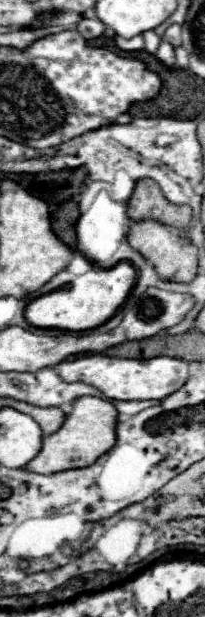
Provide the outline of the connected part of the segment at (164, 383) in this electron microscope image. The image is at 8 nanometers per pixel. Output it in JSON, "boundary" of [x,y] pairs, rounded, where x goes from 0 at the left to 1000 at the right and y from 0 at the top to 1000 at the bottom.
{"boundary":[[[390,575],[390,579],[283,588],[263,601],[312,618],[429,621],[556,650],[654,650],[654,647],[780,650],[859,637],[917,618],[917,588],[888,582],[849,582],[849,579],[585,582],[585,579],[527,579],[527,575]]]}

